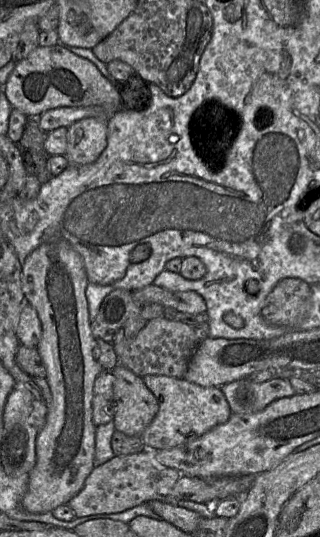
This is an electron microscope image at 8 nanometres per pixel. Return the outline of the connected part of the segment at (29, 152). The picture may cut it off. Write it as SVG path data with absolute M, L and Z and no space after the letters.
M30 118L17 143L27 174L35 176L41 184L54 177L48 167L50 155L45 150L46 136L39 127L38 118Z

